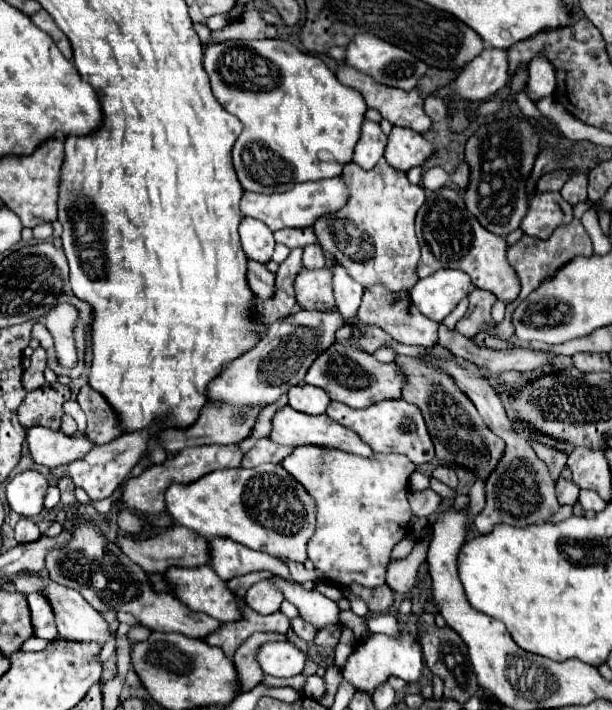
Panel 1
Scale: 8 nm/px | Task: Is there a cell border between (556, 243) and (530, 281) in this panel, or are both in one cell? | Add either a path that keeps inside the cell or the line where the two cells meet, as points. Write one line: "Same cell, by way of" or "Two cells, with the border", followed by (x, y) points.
Same cell, by way of (545, 260)

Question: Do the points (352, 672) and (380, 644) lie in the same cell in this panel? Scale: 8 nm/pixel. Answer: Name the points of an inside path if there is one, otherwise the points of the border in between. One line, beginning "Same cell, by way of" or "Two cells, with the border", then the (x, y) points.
Same cell, by way of (361, 668)

